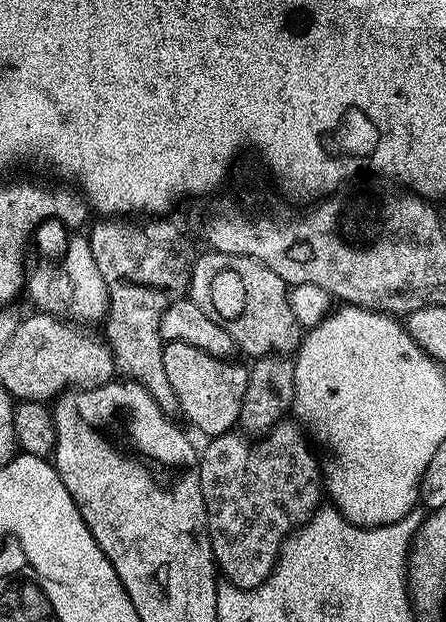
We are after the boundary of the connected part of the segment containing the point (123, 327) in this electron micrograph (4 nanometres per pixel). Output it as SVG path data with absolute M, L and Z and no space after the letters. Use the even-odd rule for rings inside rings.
M121 301L115 302L114 305L112 302L111 309L117 313L108 314L110 317L105 329L113 333L114 339L117 340L111 345L116 372L122 378L139 382L163 407L176 406L175 391L171 391L171 383L167 383L167 371L163 371L163 342L157 334L156 314L145 313L149 309L145 301L129 301L126 305ZM124 309L129 314L121 313Z

